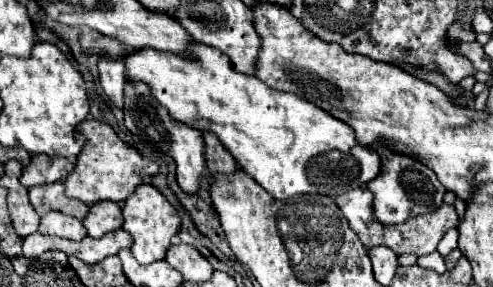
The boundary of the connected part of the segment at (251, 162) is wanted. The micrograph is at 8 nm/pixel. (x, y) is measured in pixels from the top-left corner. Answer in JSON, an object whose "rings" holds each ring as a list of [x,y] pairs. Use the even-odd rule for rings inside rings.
{"rings":[[[194,44],[192,52],[196,54],[194,60],[184,60],[150,48],[130,54],[124,58],[128,78],[134,82],[146,82],[156,100],[170,112],[174,120],[184,122],[186,126],[194,126],[200,132],[214,130],[214,134],[234,156],[238,166],[246,170],[272,198],[286,200],[296,194],[326,194],[330,198],[336,198],[338,194],[342,194],[344,186],[358,184],[362,188],[366,186],[366,182],[374,180],[380,174],[380,156],[372,148],[358,144],[354,130],[342,120],[326,114],[324,110],[318,110],[318,106],[306,102],[296,94],[278,92],[266,86],[256,76],[230,70],[230,60],[220,50],[204,44]],[[334,150],[342,154],[342,160],[328,160],[328,154]]]}

